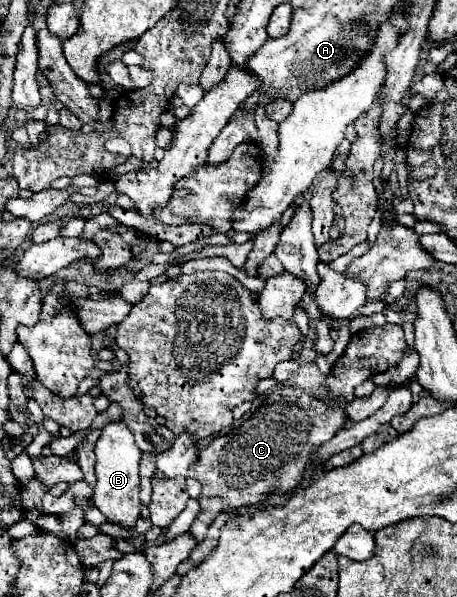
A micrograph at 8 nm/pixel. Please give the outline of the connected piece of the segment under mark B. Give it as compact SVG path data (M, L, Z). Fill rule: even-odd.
M123 420L109 422L107 426L101 428L101 436L95 442L95 456L97 456L97 464L95 464L97 484L93 494L95 506L107 516L109 522L115 522L123 528L133 528L141 512L141 500L139 500L141 452L135 446L131 430L127 428L127 424L123 424Z

